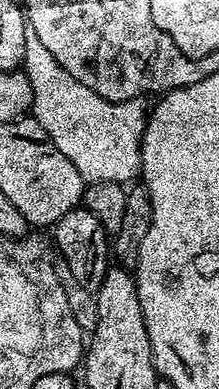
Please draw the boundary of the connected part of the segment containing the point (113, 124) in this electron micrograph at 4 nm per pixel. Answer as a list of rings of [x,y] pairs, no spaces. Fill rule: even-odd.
[[[28,27],[25,30],[23,71],[31,82],[32,119],[43,126],[51,142],[55,142],[59,154],[70,160],[71,166],[79,170],[86,184],[115,182],[124,185],[125,180],[140,173],[141,139],[150,113],[144,99],[103,99],[95,94],[95,90],[83,86],[79,78],[67,74],[67,70],[63,70],[63,66],[59,66],[59,62],[55,62],[52,54],[43,47],[43,42],[39,42],[35,30]]]

